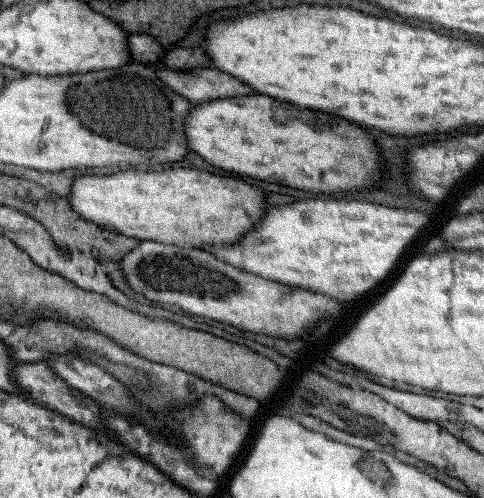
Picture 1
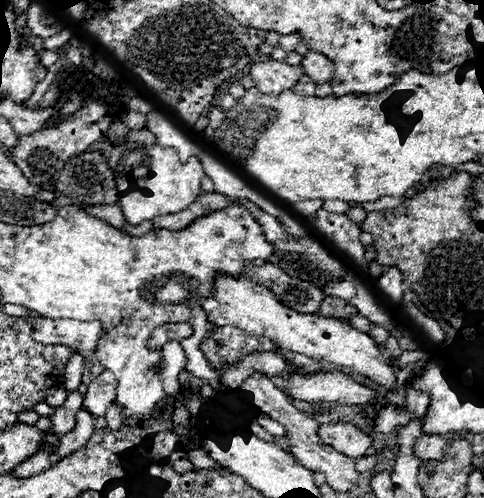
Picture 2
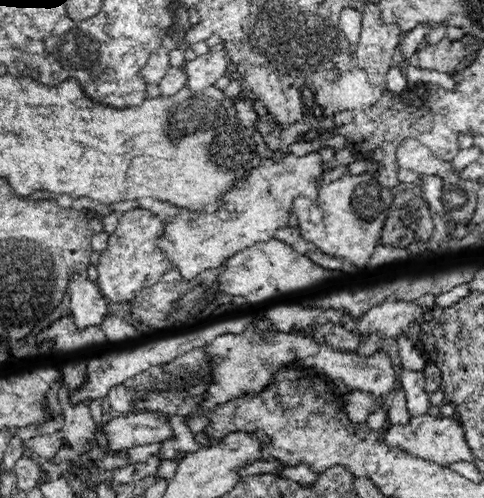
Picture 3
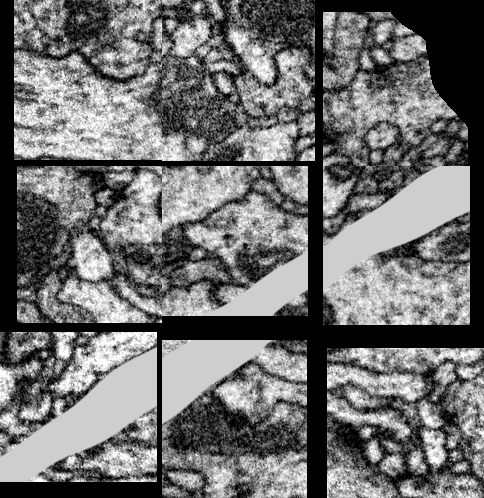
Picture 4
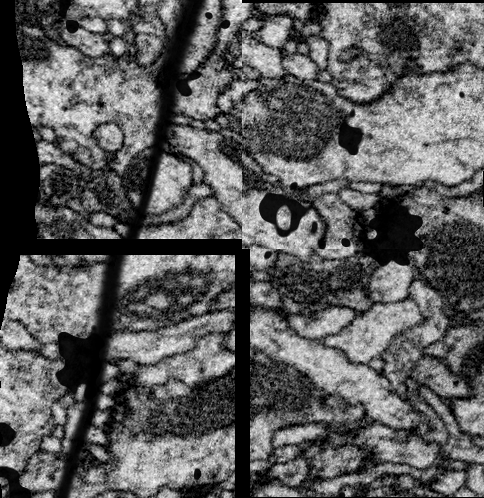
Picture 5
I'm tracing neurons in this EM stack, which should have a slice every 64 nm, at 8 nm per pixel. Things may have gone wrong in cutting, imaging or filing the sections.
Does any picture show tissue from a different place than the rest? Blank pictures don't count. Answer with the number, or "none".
1

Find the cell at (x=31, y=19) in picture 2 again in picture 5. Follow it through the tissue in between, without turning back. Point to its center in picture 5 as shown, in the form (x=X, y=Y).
(x=92, y=46)

